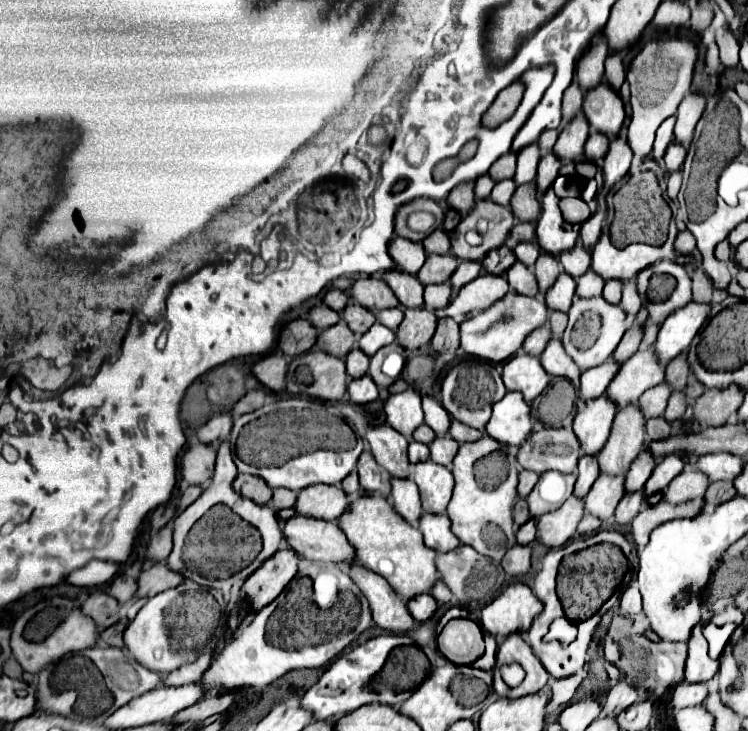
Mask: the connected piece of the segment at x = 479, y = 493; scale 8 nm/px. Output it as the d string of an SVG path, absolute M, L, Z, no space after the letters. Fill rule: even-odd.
M484 435L478 441L462 443L454 457L454 467L452 467L454 489L452 489L452 499L448 503L452 533L460 539L460 543L470 545L480 555L486 555L488 559L496 559L496 561L500 561L504 553L516 545L516 535L512 529L512 507L516 499L518 479L504 479L504 471L508 471L508 467L504 467L504 459L500 459L500 451L504 451L504 445L500 445L496 439L488 435ZM486 455L492 455L492 463L480 463L480 479L476 479L474 463L484 459Z

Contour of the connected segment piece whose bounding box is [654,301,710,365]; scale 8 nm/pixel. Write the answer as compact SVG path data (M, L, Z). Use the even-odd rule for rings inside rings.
M690 301L688 305L676 309L672 315L668 315L668 319L660 327L658 339L654 343L656 357L660 359L662 365L668 365L676 355L680 355L682 351L686 351L690 347L692 339L704 327L708 313L710 313L710 305Z

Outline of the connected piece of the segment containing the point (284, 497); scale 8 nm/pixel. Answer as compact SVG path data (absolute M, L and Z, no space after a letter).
M274 489L274 497L270 501L270 507L286 509L286 507L294 507L294 503L296 503L296 491L290 491L290 489Z

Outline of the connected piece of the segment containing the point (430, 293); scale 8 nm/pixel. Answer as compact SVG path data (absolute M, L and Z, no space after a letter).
M450 281L446 283L438 283L438 285L428 285L424 289L424 307L428 311L436 311L440 307L446 307L452 295L452 287Z

